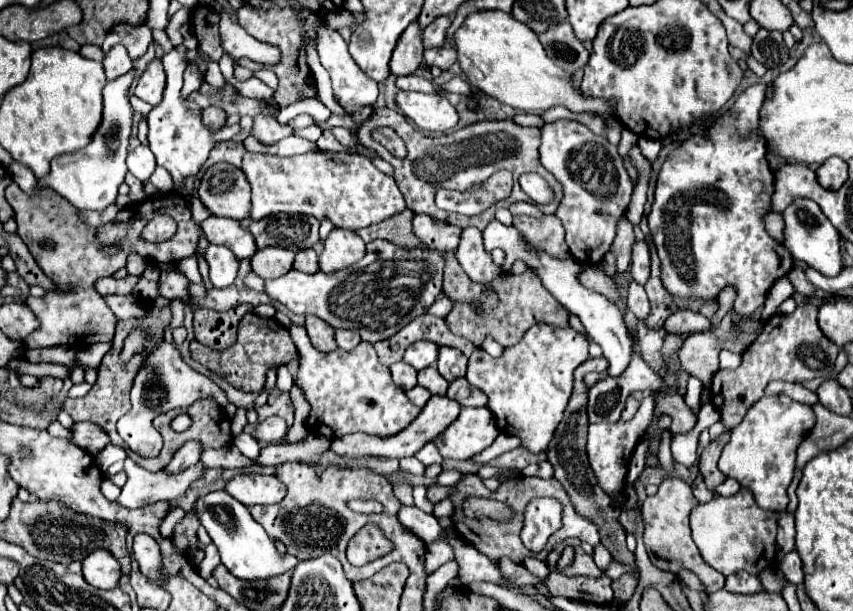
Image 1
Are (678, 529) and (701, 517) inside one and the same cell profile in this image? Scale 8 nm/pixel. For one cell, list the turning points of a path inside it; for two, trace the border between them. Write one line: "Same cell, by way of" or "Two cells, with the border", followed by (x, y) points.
Two cells, with the border (699, 504), (691, 512), (689, 518), (692, 539), (696, 547), (698, 547), (702, 559), (710, 567), (718, 571), (718, 573), (722, 573), (725, 576)

